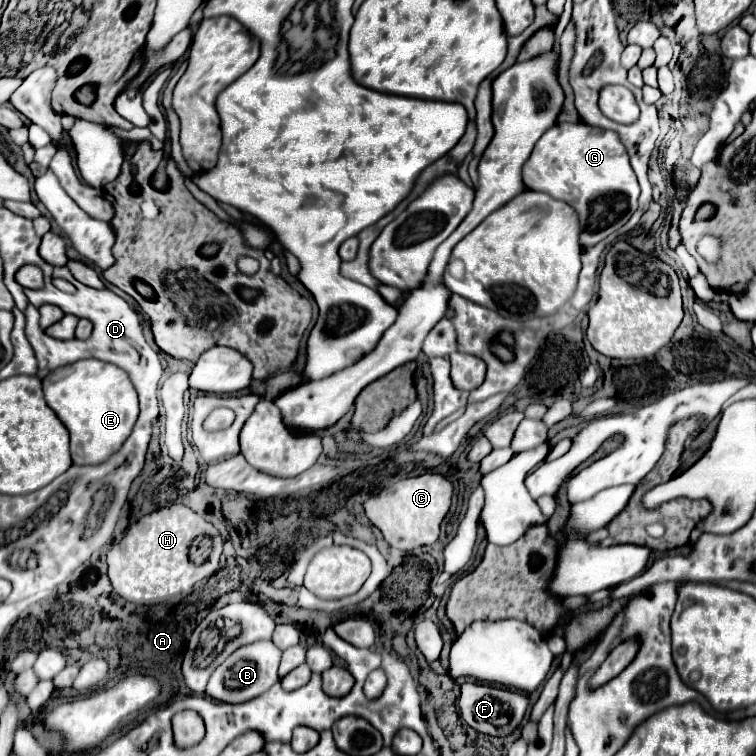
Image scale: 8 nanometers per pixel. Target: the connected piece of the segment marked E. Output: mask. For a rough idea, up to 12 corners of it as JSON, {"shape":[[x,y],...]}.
{"shape":[[97,358],[51,370],[47,404],[71,460],[113,456],[139,414],[127,372]]}

